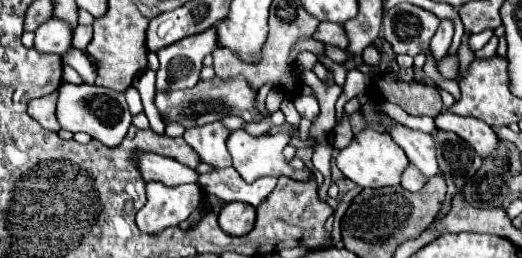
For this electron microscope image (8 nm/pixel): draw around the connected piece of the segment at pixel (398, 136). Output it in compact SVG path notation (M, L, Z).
M393 123L389 129L393 141L407 153L409 161L419 167L419 171L427 177L437 173L437 153L435 153L435 139L433 133L413 131L403 127L401 123Z

